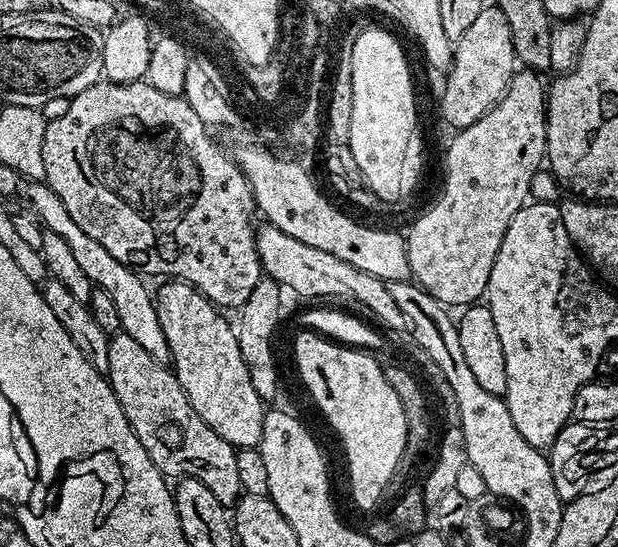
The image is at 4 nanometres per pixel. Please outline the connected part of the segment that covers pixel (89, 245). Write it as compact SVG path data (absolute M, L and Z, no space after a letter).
M29 180L24 185L25 198L30 206L28 209L35 215L37 221L45 230L55 232L55 236L63 236L63 240L67 240L67 245L71 247L75 261L83 267L87 280L92 282L96 289L105 290L107 296L111 296L115 312L119 312L119 324L124 334L131 336L131 340L138 342L157 362L168 363L170 357L167 336L163 336L163 327L159 324L157 315L157 304L151 290L149 294L148 288L145 287L146 279L127 264L119 264L119 260L115 260L115 256L111 256L111 252L107 252L103 244L91 240L91 236L87 236L87 232L83 232L83 228L79 228L79 224L71 220L67 208L63 208L63 200L59 200L59 196L55 196L53 189L46 186L44 181Z

